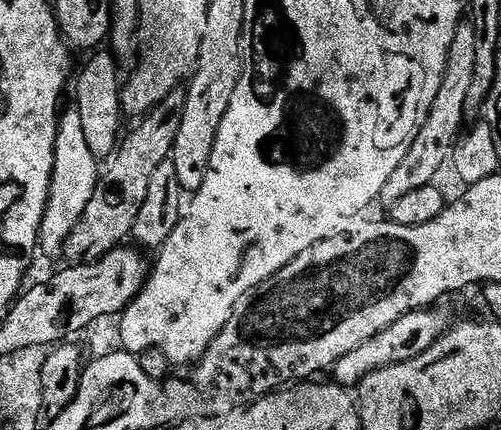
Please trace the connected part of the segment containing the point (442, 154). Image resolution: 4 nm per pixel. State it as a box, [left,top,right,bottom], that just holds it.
[380,23,474,206]

